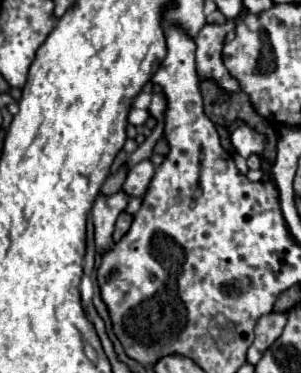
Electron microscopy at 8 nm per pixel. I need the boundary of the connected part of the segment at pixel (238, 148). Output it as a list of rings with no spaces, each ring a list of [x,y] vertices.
[[[246,125],[236,127],[232,131],[232,135],[230,135],[230,141],[232,141],[234,153],[238,153],[238,155],[242,155],[246,159],[252,153],[262,153],[262,147],[264,147],[262,135],[258,135],[256,131],[250,131],[250,127],[246,127]]]

